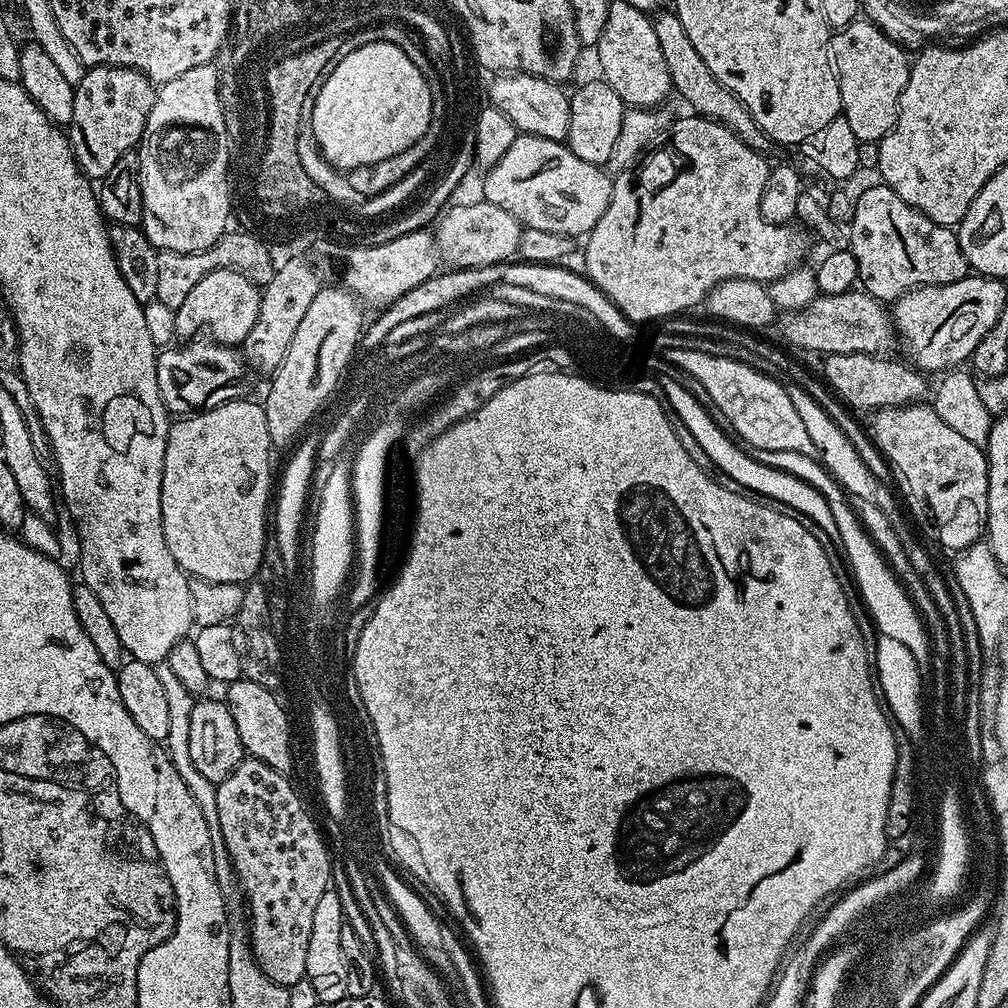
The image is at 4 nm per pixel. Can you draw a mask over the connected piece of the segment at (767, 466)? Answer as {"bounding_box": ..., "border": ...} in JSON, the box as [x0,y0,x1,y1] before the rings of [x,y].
{"bounding_box":[670,382,833,532],"border":[[[678,382],[672,384],[672,398],[670,400],[672,411],[678,414],[678,418],[682,418],[682,422],[688,420],[686,430],[690,430],[690,434],[694,434],[694,438],[698,438],[702,450],[706,451],[706,454],[726,474],[730,475],[730,478],[734,478],[736,482],[745,488],[745,491],[777,505],[791,506],[794,510],[798,510],[801,517],[804,517],[807,521],[812,520],[821,523],[821,527],[825,528],[826,532],[830,530],[830,518],[833,514],[830,512],[829,503],[826,502],[825,496],[820,491],[796,475],[774,469],[771,463],[760,461],[753,456],[745,457],[741,455],[735,448],[732,448],[730,443],[724,440],[724,436],[720,436],[720,432],[716,432],[714,422],[704,420],[706,410],[700,412],[702,406],[696,408],[698,402],[696,400],[688,400],[688,396],[684,396],[684,391],[680,392],[680,386],[676,388],[677,384]]]}

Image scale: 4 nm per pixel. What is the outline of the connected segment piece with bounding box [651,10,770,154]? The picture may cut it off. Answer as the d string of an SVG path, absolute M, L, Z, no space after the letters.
M661 10L651 17L651 22L654 34L658 34L658 46L662 46L662 58L666 58L666 68L670 70L675 95L680 95L692 107L689 109L695 115L722 122L731 132L738 134L746 146L755 152L767 153L767 148L770 148L768 135L760 129L758 122L754 122L744 103L733 92L726 90L726 86L722 86L714 74L710 74L710 66L706 66L706 62L702 62L702 54L694 50L694 42L690 42L690 34L686 34L686 26L682 26L675 11Z

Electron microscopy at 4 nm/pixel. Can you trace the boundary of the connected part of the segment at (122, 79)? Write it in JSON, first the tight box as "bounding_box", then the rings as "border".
{"bounding_box":[72,66,157,182],"border":[[[98,66],[88,68],[82,82],[74,86],[74,118],[72,124],[80,131],[88,148],[75,149],[81,172],[93,182],[103,180],[114,162],[133,151],[144,134],[146,118],[156,101],[157,85],[133,68]]]}

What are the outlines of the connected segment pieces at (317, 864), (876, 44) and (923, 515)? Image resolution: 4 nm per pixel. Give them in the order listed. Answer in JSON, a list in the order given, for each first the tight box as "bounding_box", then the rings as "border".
[{"bounding_box":[216,758,332,989],"border":[[[245,758],[234,766],[224,781],[216,785],[220,833],[232,860],[238,888],[244,891],[244,900],[248,903],[246,932],[250,937],[252,955],[262,974],[266,974],[270,982],[278,982],[286,989],[306,977],[306,950],[310,946],[310,929],[314,926],[314,909],[318,907],[322,894],[330,891],[331,884],[328,883],[332,880],[328,848],[288,779],[285,773],[266,766],[266,762]]]},{"bounding_box":[830,18,910,142],"border":[[[857,18],[854,23],[831,33],[830,59],[832,69],[836,71],[840,91],[840,110],[861,141],[878,142],[894,126],[900,109],[900,95],[908,81],[910,67],[909,57],[906,58],[904,55],[906,55],[905,49],[895,44],[878,25],[867,18]]]},{"bounding_box":[871,403,988,548],"border":[[[931,403],[878,408],[871,413],[872,440],[892,463],[892,472],[908,493],[903,503],[911,519],[944,548],[969,548],[985,535],[988,522],[988,458],[985,449],[966,442],[932,409]]]}]

